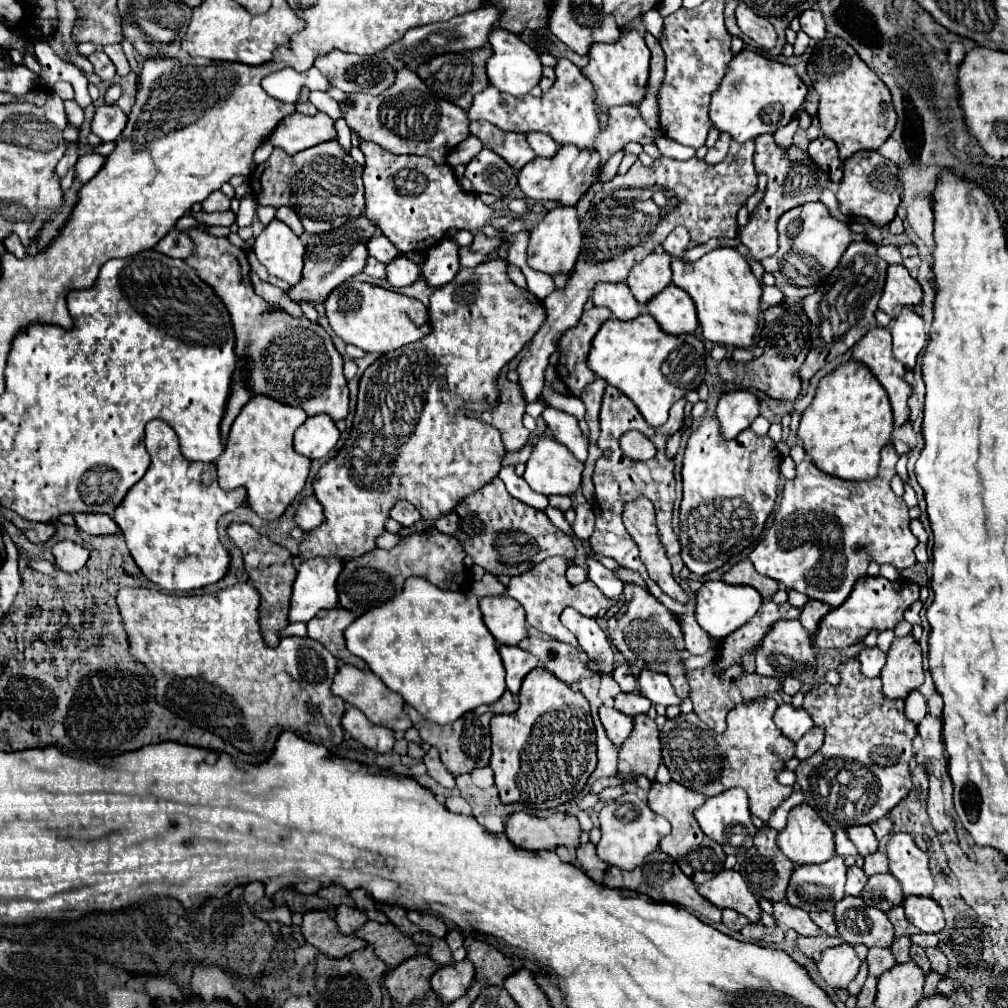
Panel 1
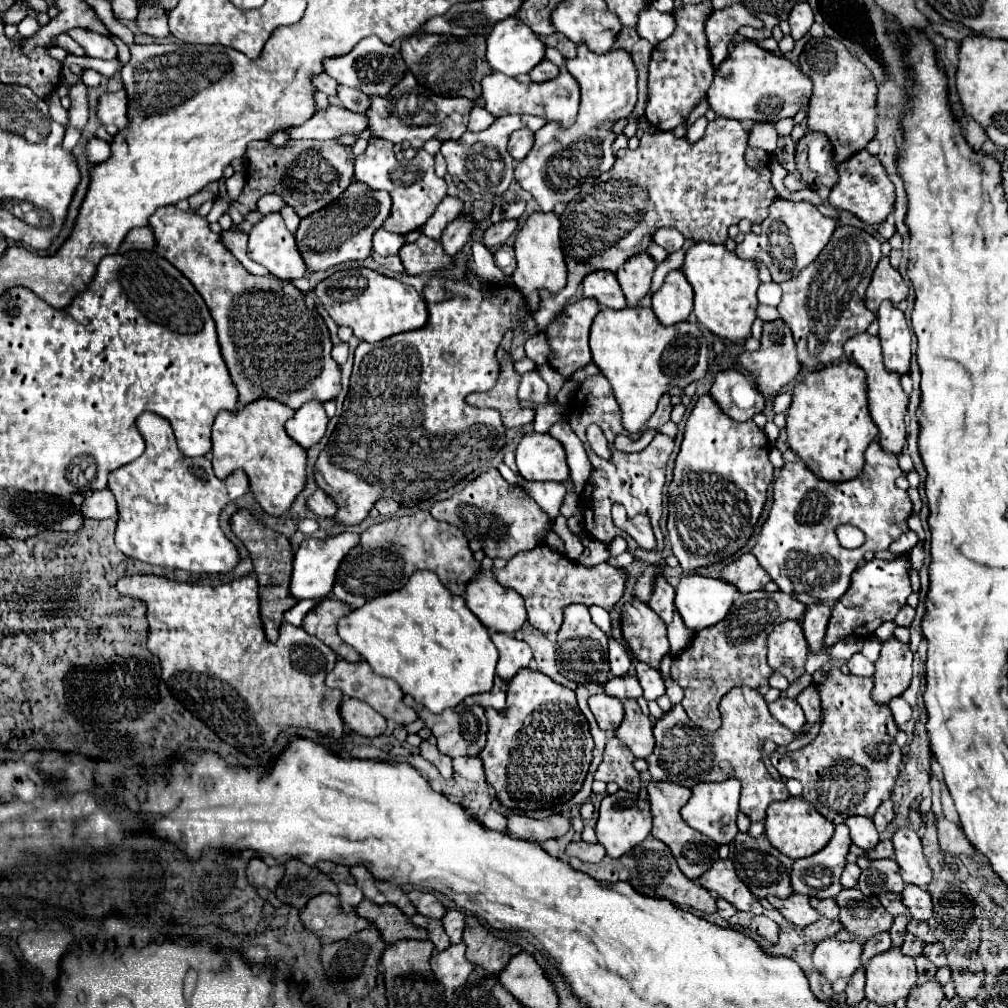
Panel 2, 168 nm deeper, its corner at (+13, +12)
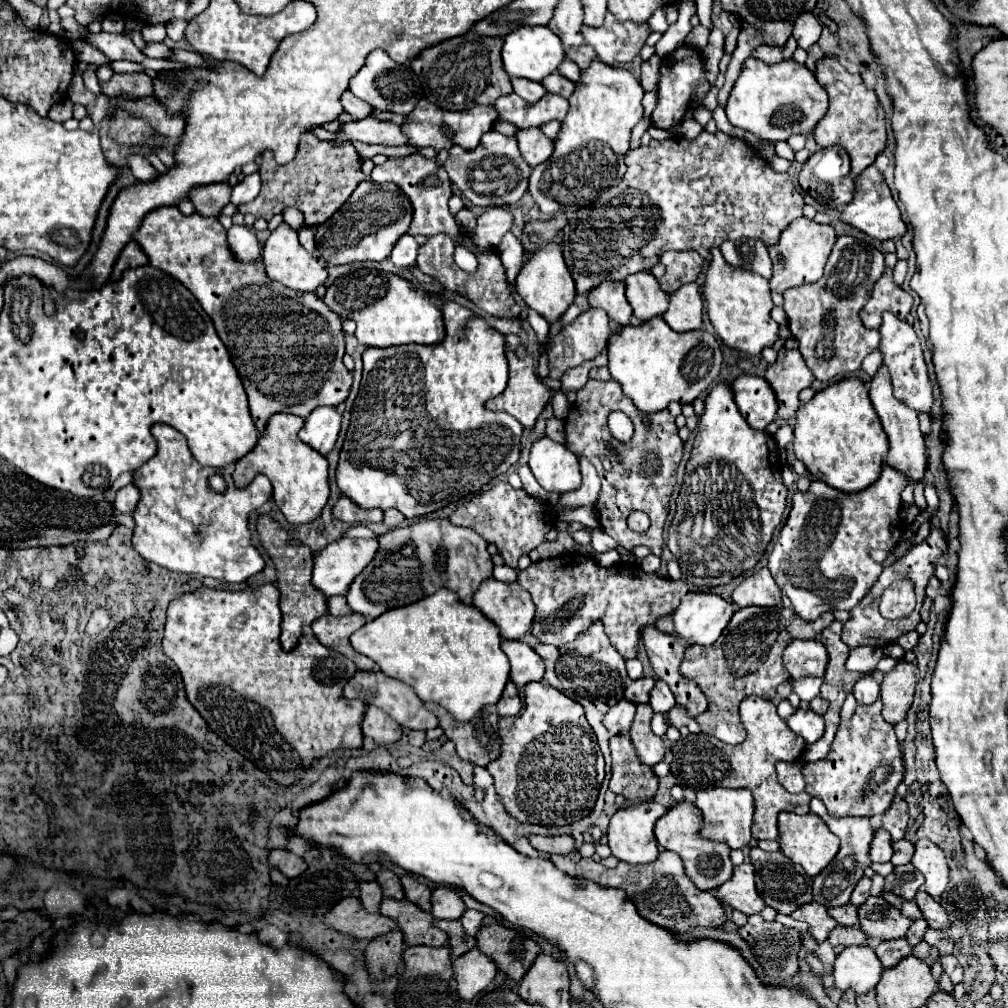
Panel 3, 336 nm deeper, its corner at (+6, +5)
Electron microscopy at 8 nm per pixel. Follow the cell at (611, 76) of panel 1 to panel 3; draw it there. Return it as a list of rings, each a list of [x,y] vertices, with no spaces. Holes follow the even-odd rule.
[[[594,60],[590,68],[582,72],[582,78],[576,84],[576,90],[568,98],[570,110],[556,136],[554,154],[548,158],[548,162],[538,164],[530,176],[528,190],[546,216],[554,216],[556,212],[572,214],[576,212],[576,208],[592,206],[600,196],[600,192],[608,190],[610,186],[616,186],[622,180],[626,172],[624,154],[630,150],[630,130],[642,118],[642,96],[644,96],[644,90],[640,82],[634,78],[632,72],[624,68],[612,68]]]

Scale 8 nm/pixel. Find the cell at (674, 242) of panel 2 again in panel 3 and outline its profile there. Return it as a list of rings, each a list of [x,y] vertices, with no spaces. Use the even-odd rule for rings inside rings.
[[[664,252],[660,262],[666,266],[666,272],[658,282],[666,294],[676,292],[688,282],[696,282],[704,268],[704,260],[696,252]]]

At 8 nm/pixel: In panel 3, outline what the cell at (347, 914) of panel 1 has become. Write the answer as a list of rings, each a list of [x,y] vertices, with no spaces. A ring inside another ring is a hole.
[[[376,880],[360,882],[360,900],[368,912],[378,912],[382,902],[382,888]]]

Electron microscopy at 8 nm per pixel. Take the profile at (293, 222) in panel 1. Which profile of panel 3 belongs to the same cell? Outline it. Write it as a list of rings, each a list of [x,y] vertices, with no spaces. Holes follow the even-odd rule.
[[[302,228],[302,230],[298,230],[298,236],[300,236],[300,244],[318,258],[318,250],[316,250],[316,242],[314,242],[314,228]]]

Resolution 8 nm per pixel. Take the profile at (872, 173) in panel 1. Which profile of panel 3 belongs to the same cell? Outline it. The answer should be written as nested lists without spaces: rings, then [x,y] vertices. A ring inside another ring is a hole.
[[[872,164],[868,166],[858,178],[856,178],[856,194],[850,204],[842,208],[842,222],[858,228],[860,232],[868,234],[874,240],[892,240],[906,234],[906,224],[902,220],[900,208],[892,198],[892,192],[884,180],[884,176],[878,172],[878,168]]]

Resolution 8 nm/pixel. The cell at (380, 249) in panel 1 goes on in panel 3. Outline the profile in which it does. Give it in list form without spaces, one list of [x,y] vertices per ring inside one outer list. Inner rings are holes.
[[[404,234],[398,242],[396,242],[396,248],[392,250],[390,254],[390,260],[396,264],[396,266],[412,266],[414,260],[416,260],[416,250],[418,250],[418,244],[414,240],[414,236],[410,234]]]

